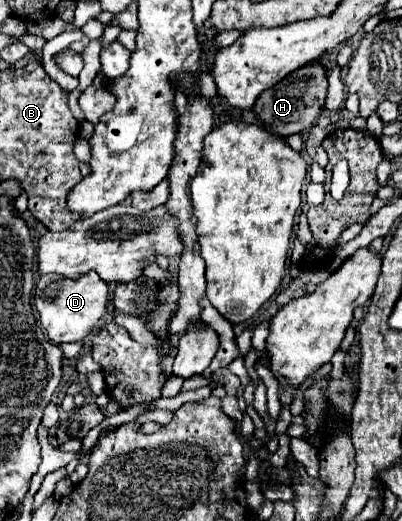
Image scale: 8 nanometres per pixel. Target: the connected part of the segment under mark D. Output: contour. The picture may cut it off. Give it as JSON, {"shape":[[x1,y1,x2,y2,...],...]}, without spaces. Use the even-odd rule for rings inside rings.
{"shape":[[92,272,80,276,78,280,68,280,58,274,46,274,40,276,40,280,34,286,34,306,40,314,44,330,48,332,48,338,54,344,80,342,94,332,94,328,100,324,102,316,106,314,108,294,110,294,108,284]]}

